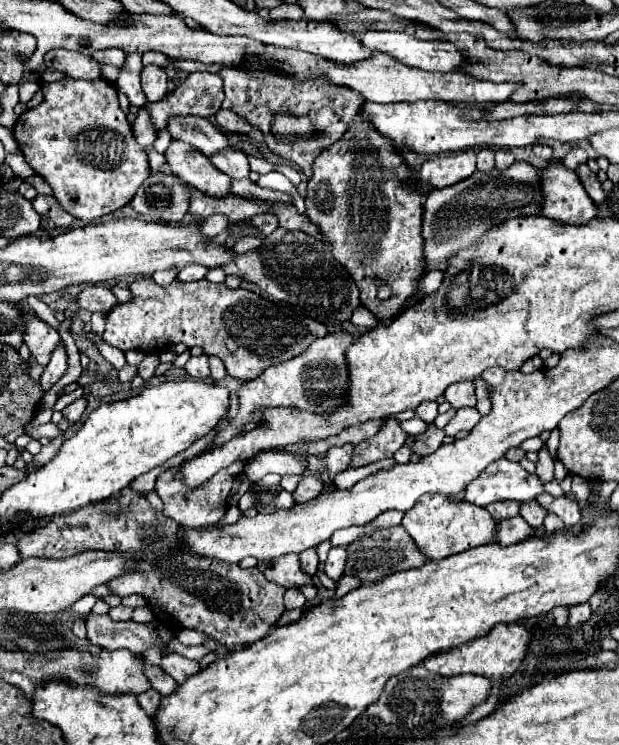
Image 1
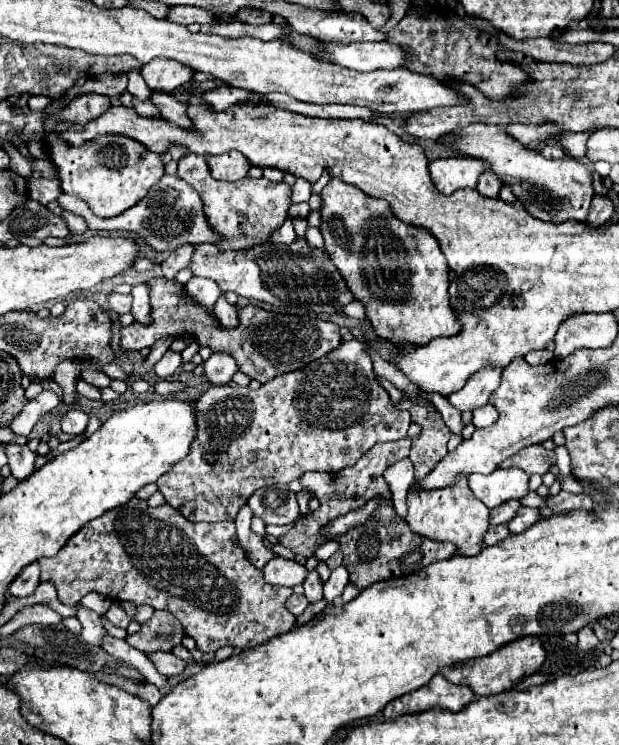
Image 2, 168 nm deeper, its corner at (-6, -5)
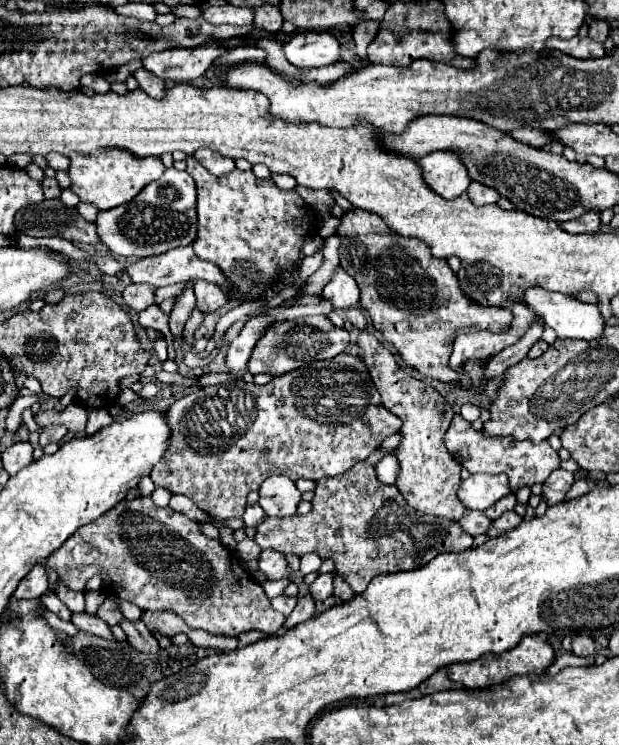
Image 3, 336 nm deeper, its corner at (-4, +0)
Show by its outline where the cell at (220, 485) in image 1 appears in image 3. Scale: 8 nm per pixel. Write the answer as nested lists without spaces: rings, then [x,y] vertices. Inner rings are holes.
[[[341,352],[337,358],[315,362],[273,378],[265,386],[245,384],[243,380],[223,382],[217,386],[199,388],[179,400],[167,410],[171,424],[171,440],[165,456],[151,470],[155,486],[167,488],[173,494],[183,494],[209,516],[229,520],[243,516],[247,494],[273,474],[291,478],[319,480],[347,472],[353,464],[365,460],[387,436],[401,430],[403,422],[385,406],[369,378],[369,370],[361,358]]]

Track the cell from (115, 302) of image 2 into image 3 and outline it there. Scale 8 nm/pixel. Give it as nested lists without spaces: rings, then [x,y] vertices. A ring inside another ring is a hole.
[[[129,284],[123,290],[125,306],[131,308],[133,312],[145,310],[147,306],[153,304],[153,290],[155,290],[155,286],[149,286],[149,284]]]

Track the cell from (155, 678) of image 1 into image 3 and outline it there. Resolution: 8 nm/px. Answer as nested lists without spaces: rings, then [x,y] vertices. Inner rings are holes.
[[[87,612],[85,614],[73,614],[71,622],[83,630],[83,632],[89,632],[89,634],[95,634],[99,638],[105,638],[105,640],[115,640],[115,636],[111,634],[111,628],[107,622],[103,622],[101,618],[97,616],[89,616]]]

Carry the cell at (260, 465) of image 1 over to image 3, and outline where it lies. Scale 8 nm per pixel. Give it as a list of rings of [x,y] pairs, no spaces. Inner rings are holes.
[[[381,446],[379,450],[373,450],[373,454],[353,466],[353,470],[347,470],[345,474],[339,474],[337,478],[321,478],[315,482],[315,498],[313,498],[313,508],[309,514],[299,516],[295,514],[293,518],[265,518],[257,526],[257,544],[261,548],[271,548],[283,554],[309,554],[315,552],[321,558],[333,558],[335,560],[335,570],[343,580],[355,590],[355,594],[361,594],[369,580],[377,574],[389,574],[389,572],[401,572],[401,570],[415,570],[425,566],[433,556],[441,552],[463,552],[473,546],[473,538],[463,532],[463,528],[455,522],[447,522],[445,518],[437,516],[427,516],[421,514],[413,508],[407,506],[403,496],[399,494],[397,486],[387,486],[377,480],[375,476],[375,464],[387,456]]]

